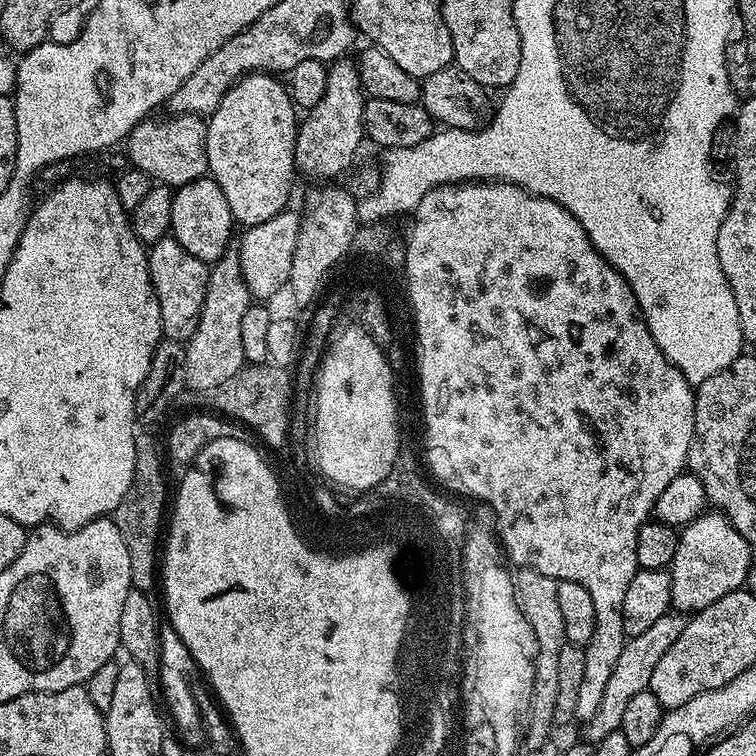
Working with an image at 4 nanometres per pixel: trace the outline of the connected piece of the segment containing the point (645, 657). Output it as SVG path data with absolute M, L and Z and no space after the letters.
M669 614L658 618L658 622L650 625L643 634L625 639L622 654L610 673L610 679L606 681L606 691L602 694L602 702L598 705L598 711L594 714L594 718L583 721L585 741L595 742L606 738L606 734L619 732L626 706L635 696L648 691L650 674L654 674L654 666L658 666L662 654L666 654L666 650L670 650L670 646L678 642L678 634L682 634L685 623L683 615Z

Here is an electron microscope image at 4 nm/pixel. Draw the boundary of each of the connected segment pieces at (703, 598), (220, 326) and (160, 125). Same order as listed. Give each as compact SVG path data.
M715 510L705 511L697 520L685 524L678 532L678 550L670 565L670 598L672 608L680 614L695 614L706 610L718 598L726 598L726 594L741 591L747 585L748 571L754 563L754 553L748 543L728 522L727 516Z
M226 254L211 265L206 286L206 298L198 322L198 330L186 342L186 366L184 383L196 392L205 392L214 386L222 386L226 378L234 378L246 361L242 354L242 314L254 303L252 291L242 278L240 257Z
M165 115L165 120L143 120L129 134L126 156L131 167L141 168L153 181L169 186L194 182L208 171L206 158L206 124L199 116Z

